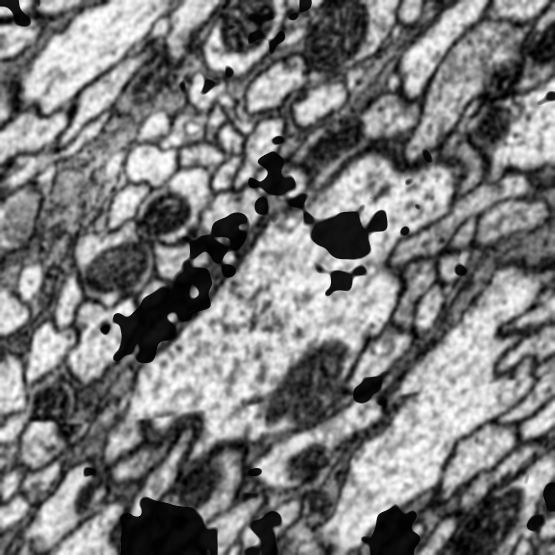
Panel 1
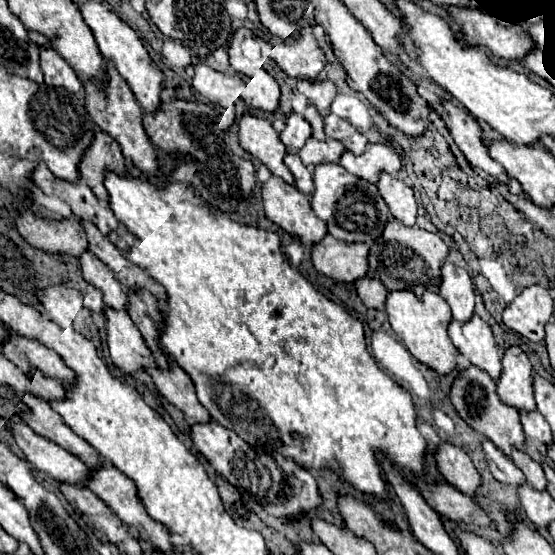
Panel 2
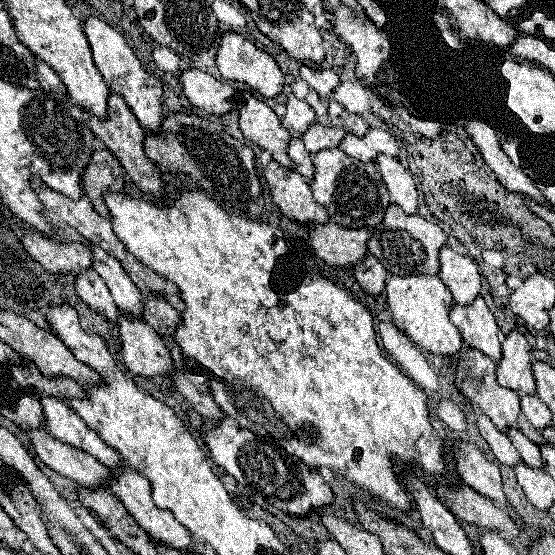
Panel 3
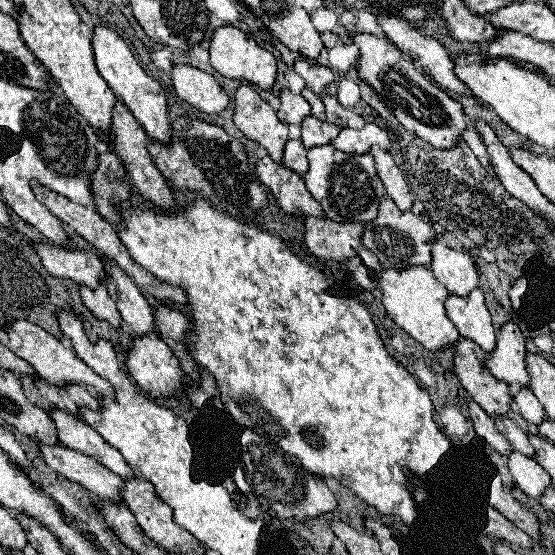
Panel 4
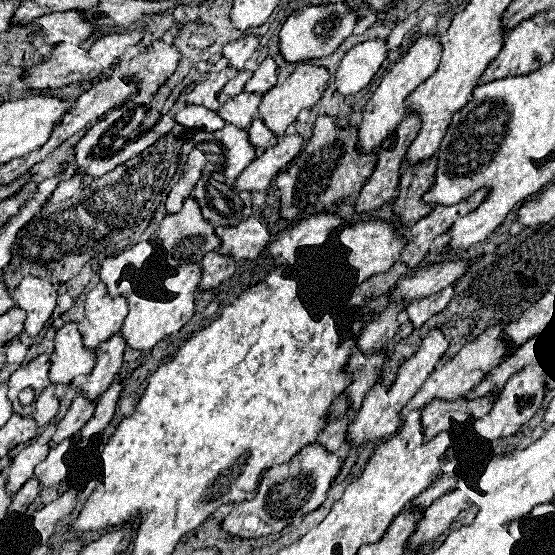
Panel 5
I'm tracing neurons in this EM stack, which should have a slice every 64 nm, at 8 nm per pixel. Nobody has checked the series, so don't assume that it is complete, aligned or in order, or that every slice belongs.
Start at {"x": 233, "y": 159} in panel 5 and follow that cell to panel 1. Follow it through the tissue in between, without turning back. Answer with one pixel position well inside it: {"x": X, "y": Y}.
{"x": 169, "y": 215}

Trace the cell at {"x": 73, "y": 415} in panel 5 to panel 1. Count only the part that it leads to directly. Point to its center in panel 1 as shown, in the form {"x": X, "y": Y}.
{"x": 10, "y": 485}

